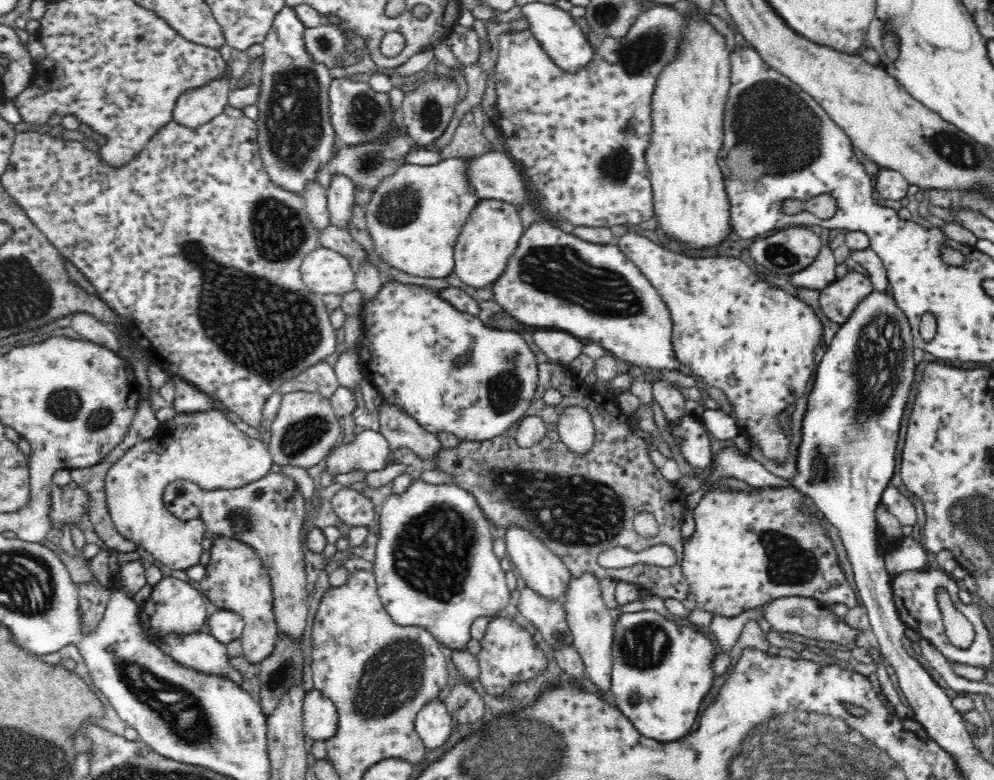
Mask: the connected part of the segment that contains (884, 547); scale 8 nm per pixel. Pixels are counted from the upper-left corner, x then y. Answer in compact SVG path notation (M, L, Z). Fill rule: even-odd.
M881 500L874 513L876 513L878 551L880 551L881 556L886 556L901 545L904 538L900 527L902 524Z

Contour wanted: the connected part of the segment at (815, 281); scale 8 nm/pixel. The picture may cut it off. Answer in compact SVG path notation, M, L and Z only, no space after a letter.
M824 246L816 260L804 270L791 274L790 282L795 288L808 288L808 290L824 290L835 281L836 258L834 252Z

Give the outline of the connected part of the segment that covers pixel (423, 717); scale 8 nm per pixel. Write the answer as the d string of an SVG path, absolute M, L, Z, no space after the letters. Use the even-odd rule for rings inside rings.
M432 698L426 702L415 719L415 731L428 748L438 748L444 744L452 732L452 716L445 701Z

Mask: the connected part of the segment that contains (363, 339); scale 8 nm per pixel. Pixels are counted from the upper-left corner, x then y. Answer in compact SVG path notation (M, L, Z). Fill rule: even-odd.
M382 277L380 290L370 298L364 300L364 310L359 318L361 319L361 332L358 338L357 355L362 368L363 378L370 380L376 386L378 393L383 400L390 402L390 405L398 406L400 412L408 414L418 425L422 425L424 430L438 436L440 433L452 433L462 441L484 442L496 439L503 432L506 432L512 425L517 424L524 417L524 413L531 405L536 393L536 386L539 379L536 357L523 336L512 332L512 330L490 330L486 328L486 323L480 322L476 316L461 312L454 308L448 300L444 300L438 291L427 286L416 284L406 284L392 278Z

